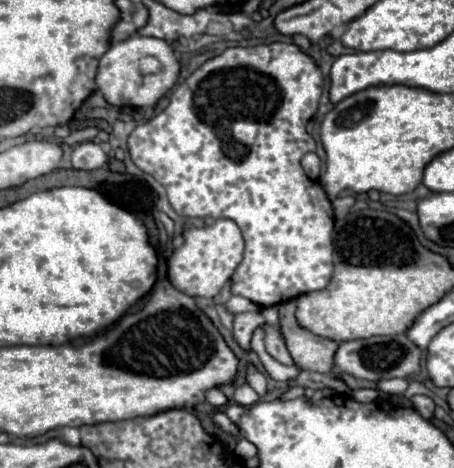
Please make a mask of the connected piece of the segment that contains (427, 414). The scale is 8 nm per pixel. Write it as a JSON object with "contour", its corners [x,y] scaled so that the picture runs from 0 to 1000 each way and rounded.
{"contour":[[[907,846],[903,850],[903,859],[912,863],[912,872],[934,889],[934,893],[952,893],[952,885],[956,885],[956,859],[952,859],[952,850],[943,850],[943,846]]]}

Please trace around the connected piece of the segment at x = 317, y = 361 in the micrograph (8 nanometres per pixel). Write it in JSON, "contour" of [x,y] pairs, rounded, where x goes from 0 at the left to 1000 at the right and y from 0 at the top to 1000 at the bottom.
{"contour":[[[652,641],[617,650],[612,667],[617,667],[617,709],[630,726],[630,744],[643,761],[648,778],[661,791],[722,799],[736,786],[736,752],[740,752],[744,735],[731,726],[714,726],[656,697],[656,688],[648,679]]]}

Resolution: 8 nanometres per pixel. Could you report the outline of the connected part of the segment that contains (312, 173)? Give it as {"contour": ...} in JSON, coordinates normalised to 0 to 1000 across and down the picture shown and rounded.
{"contour":[[[692,325],[670,329],[670,338],[661,342],[661,350],[665,350],[665,359],[670,359],[670,368],[674,368],[678,380],[687,380],[687,385],[700,380],[700,372],[705,372],[705,342],[700,342],[700,333]]]}

